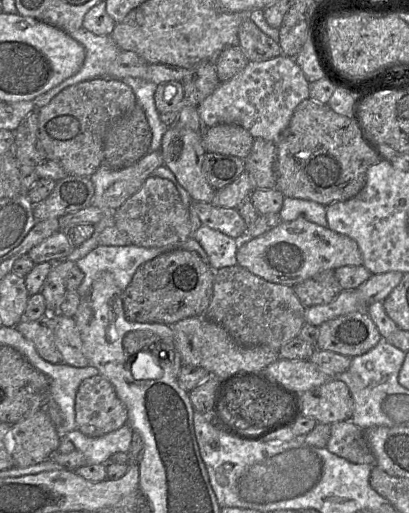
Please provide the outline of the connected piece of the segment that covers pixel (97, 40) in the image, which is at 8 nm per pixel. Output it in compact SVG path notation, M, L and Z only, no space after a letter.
M84 28L67 34L85 48L84 63L76 74L32 100L35 104L35 111L46 106L58 93L67 87L83 81L107 77L108 67L121 51L110 35L96 35Z

